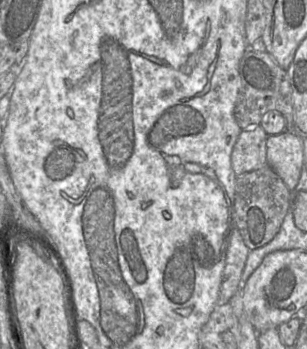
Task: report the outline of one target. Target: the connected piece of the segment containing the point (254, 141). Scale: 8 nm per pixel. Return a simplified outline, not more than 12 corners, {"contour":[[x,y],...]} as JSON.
{"contour":[[241,130],[231,153],[236,176],[268,165],[268,134]]}

